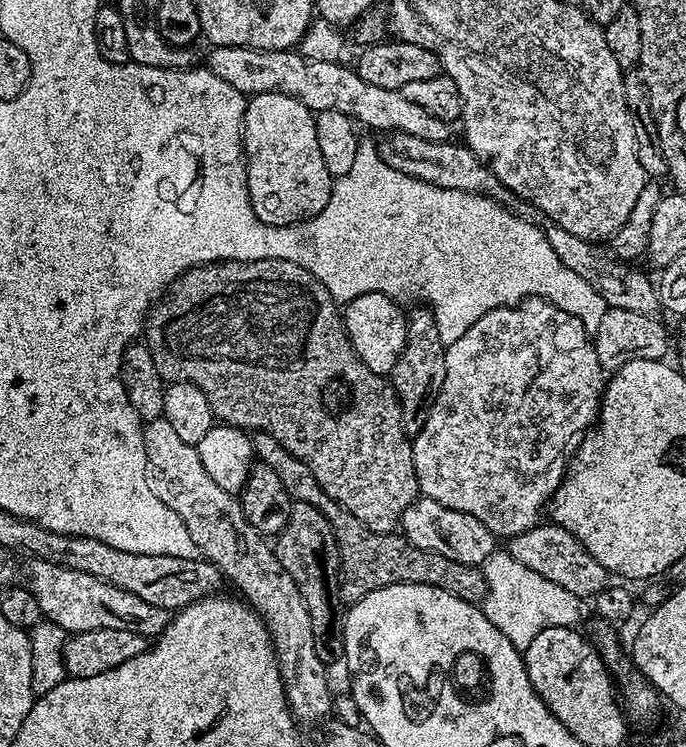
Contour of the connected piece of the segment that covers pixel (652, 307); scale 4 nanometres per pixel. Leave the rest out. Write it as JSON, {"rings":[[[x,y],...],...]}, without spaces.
{"rings":[[[551,222],[543,225],[546,234],[546,242],[550,242],[550,247],[558,258],[562,258],[562,264],[574,270],[574,274],[579,274],[598,294],[602,294],[604,303],[610,308],[618,310],[634,310],[638,314],[653,315],[660,308],[660,293],[657,285],[648,281],[648,276],[644,272],[639,272],[636,266],[623,260],[616,259],[607,251],[599,252],[599,247],[594,246],[593,241],[578,238],[578,234],[570,234],[570,230],[562,230],[562,226]]]}

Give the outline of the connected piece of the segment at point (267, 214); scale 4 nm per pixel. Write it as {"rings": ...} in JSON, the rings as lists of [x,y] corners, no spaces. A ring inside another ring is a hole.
{"rings":[[[263,92],[247,101],[242,121],[242,147],[248,170],[248,197],[254,214],[270,226],[299,226],[330,202],[334,177],[318,150],[316,117],[286,94]]]}

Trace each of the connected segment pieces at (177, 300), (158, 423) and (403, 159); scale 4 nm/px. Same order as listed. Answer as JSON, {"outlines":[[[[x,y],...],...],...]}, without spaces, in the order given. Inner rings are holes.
{"outlines":[[[[225,260],[219,264],[201,264],[198,268],[192,268],[179,276],[167,295],[149,311],[146,321],[146,343],[150,354],[154,354],[154,366],[158,366],[158,374],[165,382],[174,384],[190,382],[198,386],[198,390],[206,394],[206,402],[210,402],[212,415],[221,425],[251,430],[253,433],[265,432],[270,434],[270,438],[278,438],[278,442],[282,442],[282,446],[286,446],[286,450],[290,450],[294,458],[310,466],[310,474],[318,478],[320,489],[331,500],[338,501],[350,514],[354,514],[354,518],[358,518],[358,522],[362,522],[362,526],[366,526],[371,532],[393,531],[399,525],[404,511],[417,500],[420,487],[414,470],[412,440],[404,431],[400,399],[385,377],[371,372],[356,357],[356,352],[353,351],[344,332],[341,309],[326,290],[326,286],[302,266],[289,260]],[[339,376],[352,387],[352,401],[345,412],[335,416],[334,413],[328,412],[327,406],[324,405],[324,387]]],[[[163,418],[147,421],[142,431],[148,459],[146,482],[154,498],[182,518],[190,538],[194,538],[197,553],[209,560],[227,581],[233,580],[240,587],[239,595],[264,621],[293,717],[301,725],[327,721],[333,715],[334,699],[334,691],[328,685],[329,665],[316,648],[310,610],[306,610],[294,578],[282,570],[282,562],[278,562],[269,541],[246,518],[239,499],[210,478],[199,460],[197,445],[182,442],[170,422]]],[[[403,134],[393,135],[385,140],[388,141],[385,142],[384,148],[382,144],[384,161],[402,174],[425,180],[427,184],[434,186],[462,190],[463,192],[479,192],[482,196],[490,196],[493,200],[497,200],[503,208],[521,218],[532,218],[537,215],[536,207],[533,204],[527,204],[521,196],[516,196],[506,186],[502,186],[502,182],[498,182],[498,178],[493,172],[463,143],[431,144],[425,140]]]]}

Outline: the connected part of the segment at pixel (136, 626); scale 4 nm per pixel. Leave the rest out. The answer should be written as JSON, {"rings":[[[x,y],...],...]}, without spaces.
{"rings":[[[35,558],[29,559],[26,587],[38,598],[40,615],[47,623],[56,624],[66,634],[85,632],[86,630],[134,630],[134,634],[142,634],[155,638],[163,634],[170,619],[167,608],[150,606],[134,594],[120,590],[110,582],[102,582],[102,578],[94,578],[94,574],[82,574],[82,570],[70,570],[66,566],[58,566],[54,562],[46,562]]]}

